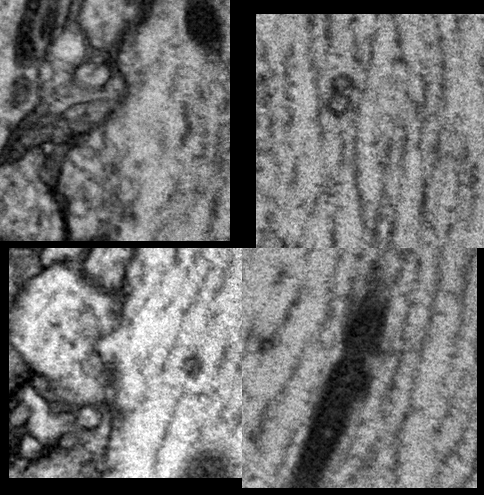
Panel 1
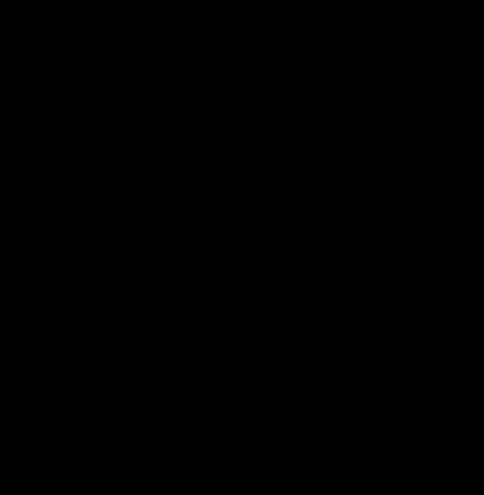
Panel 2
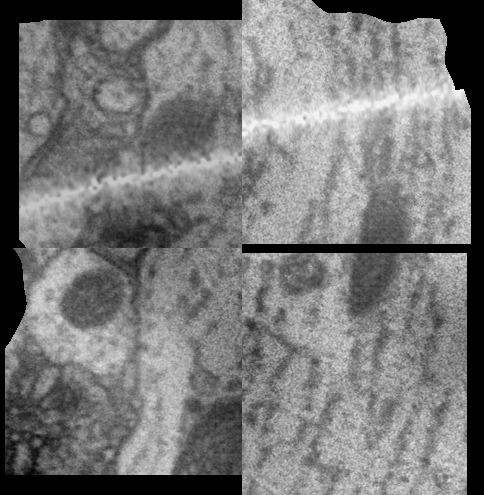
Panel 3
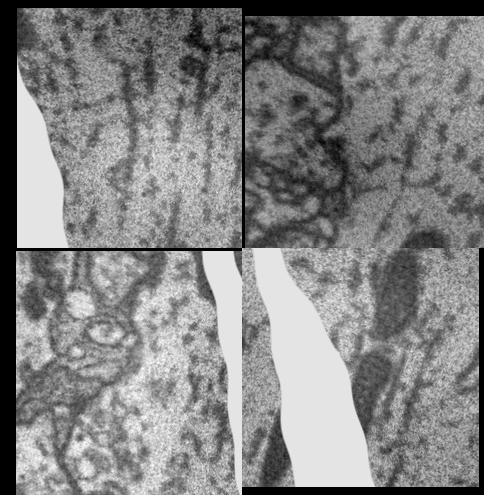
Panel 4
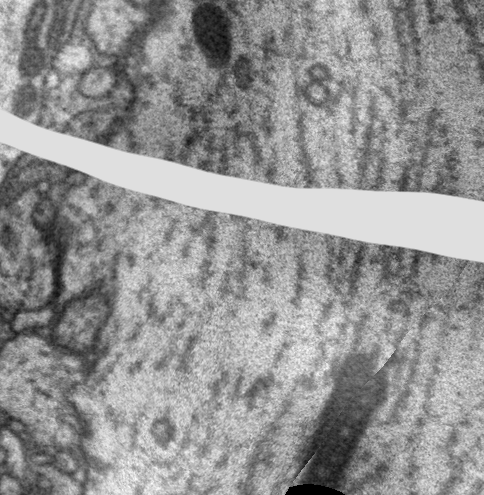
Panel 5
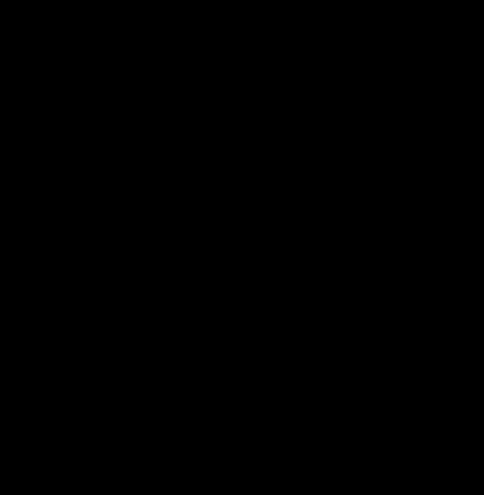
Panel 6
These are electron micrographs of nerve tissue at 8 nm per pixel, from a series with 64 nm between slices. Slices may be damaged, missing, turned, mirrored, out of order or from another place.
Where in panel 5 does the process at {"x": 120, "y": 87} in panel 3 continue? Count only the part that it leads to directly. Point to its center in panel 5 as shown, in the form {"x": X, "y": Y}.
{"x": 98, "y": 83}

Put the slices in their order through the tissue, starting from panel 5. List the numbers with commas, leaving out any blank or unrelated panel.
5, 1, 4, 3

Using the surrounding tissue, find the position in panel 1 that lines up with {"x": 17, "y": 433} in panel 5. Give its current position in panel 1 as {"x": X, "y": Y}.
{"x": 39, "y": 391}

